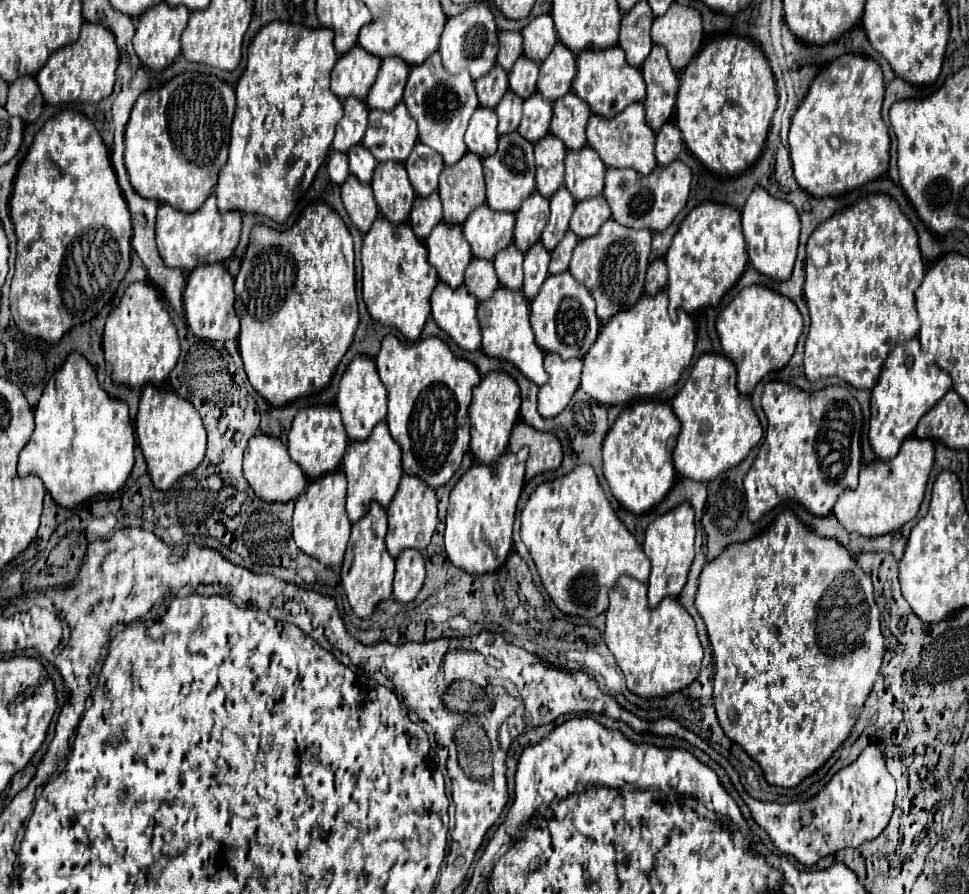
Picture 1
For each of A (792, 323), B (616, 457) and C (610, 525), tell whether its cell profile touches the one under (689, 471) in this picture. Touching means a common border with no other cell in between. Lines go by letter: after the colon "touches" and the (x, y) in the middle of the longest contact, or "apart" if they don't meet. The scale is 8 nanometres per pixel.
A: touches (736, 375)
B: touches (677, 438)
C: apart

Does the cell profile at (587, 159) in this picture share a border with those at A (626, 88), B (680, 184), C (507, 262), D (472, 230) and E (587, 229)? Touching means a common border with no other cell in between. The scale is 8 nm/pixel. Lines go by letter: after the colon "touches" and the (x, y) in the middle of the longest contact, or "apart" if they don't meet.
A: apart
B: touches (604, 180)
C: apart
D: apart
E: touches (589, 197)

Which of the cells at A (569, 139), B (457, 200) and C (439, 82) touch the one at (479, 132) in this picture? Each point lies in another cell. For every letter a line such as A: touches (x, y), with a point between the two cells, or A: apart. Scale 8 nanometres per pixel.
A: apart
B: touches (476, 154)
C: touches (467, 127)

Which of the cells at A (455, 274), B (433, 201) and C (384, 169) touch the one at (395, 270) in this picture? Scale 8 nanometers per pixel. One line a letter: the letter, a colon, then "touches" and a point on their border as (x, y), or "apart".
A: touches (429, 261)
B: touches (414, 232)
C: touches (391, 221)

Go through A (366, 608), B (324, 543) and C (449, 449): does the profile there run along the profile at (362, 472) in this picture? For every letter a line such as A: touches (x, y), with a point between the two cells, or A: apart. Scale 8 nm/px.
A: touches (368, 508)
B: touches (345, 496)
C: touches (397, 444)

